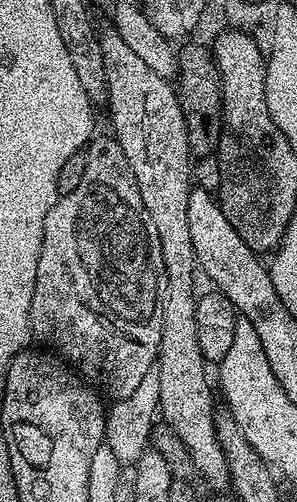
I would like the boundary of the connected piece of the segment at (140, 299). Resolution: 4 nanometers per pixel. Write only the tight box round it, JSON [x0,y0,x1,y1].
[30,134,164,401]

